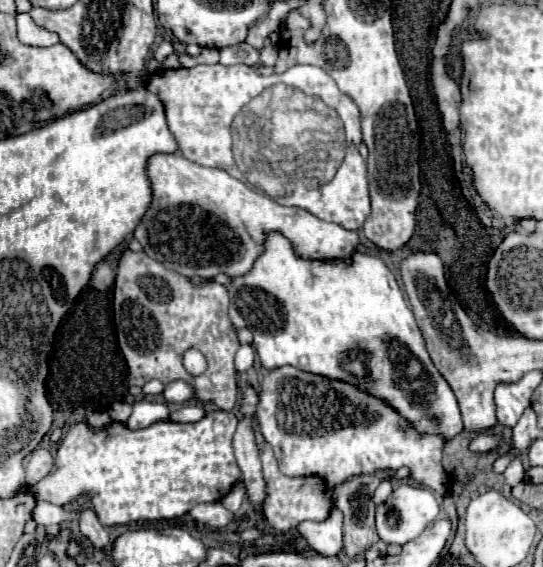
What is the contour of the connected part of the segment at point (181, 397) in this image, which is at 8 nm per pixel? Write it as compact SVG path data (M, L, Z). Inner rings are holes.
M172 381L172 383L168 383L162 395L164 395L166 403L186 403L186 401L190 401L194 397L190 385L186 385L184 381Z

